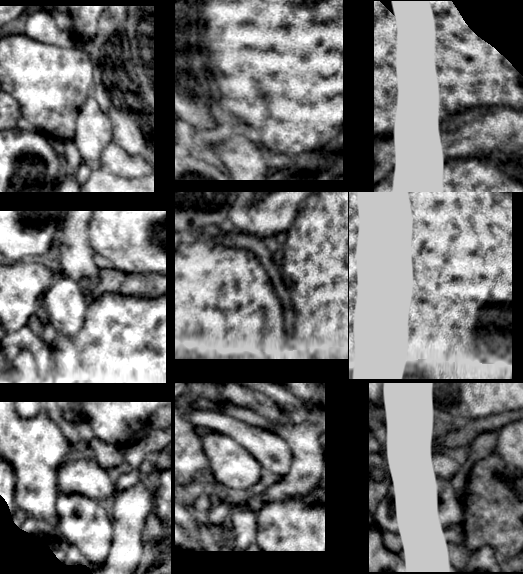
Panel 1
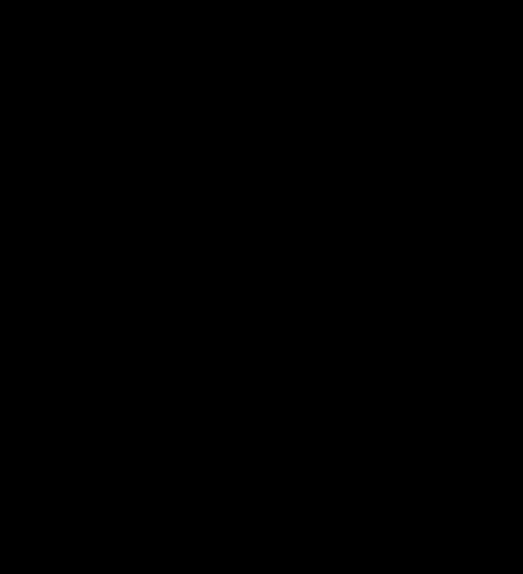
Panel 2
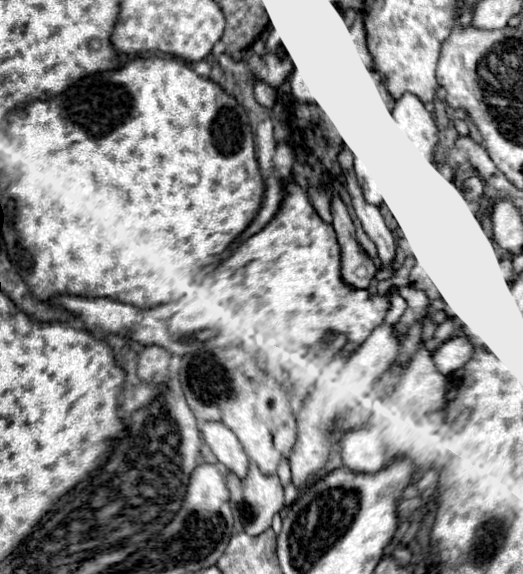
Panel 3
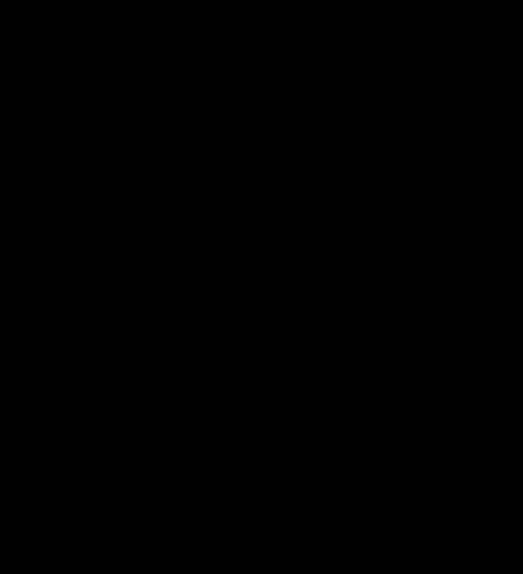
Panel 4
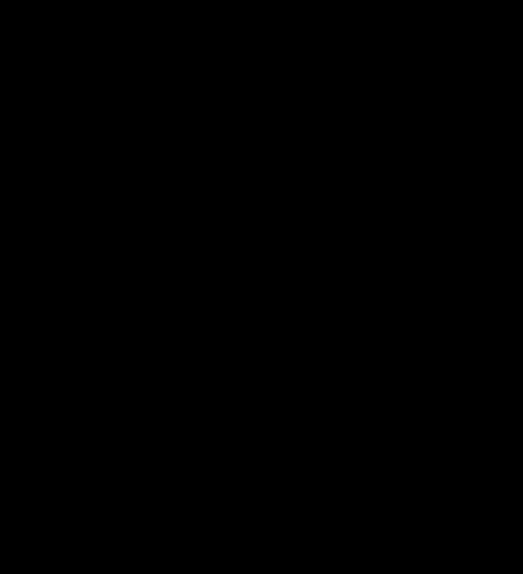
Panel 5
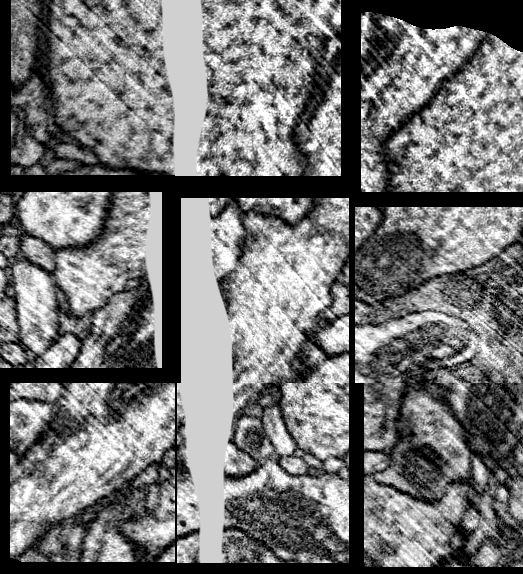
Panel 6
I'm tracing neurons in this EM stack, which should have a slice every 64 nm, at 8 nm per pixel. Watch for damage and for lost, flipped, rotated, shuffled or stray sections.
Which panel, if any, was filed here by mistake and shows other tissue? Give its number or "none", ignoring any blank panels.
6

